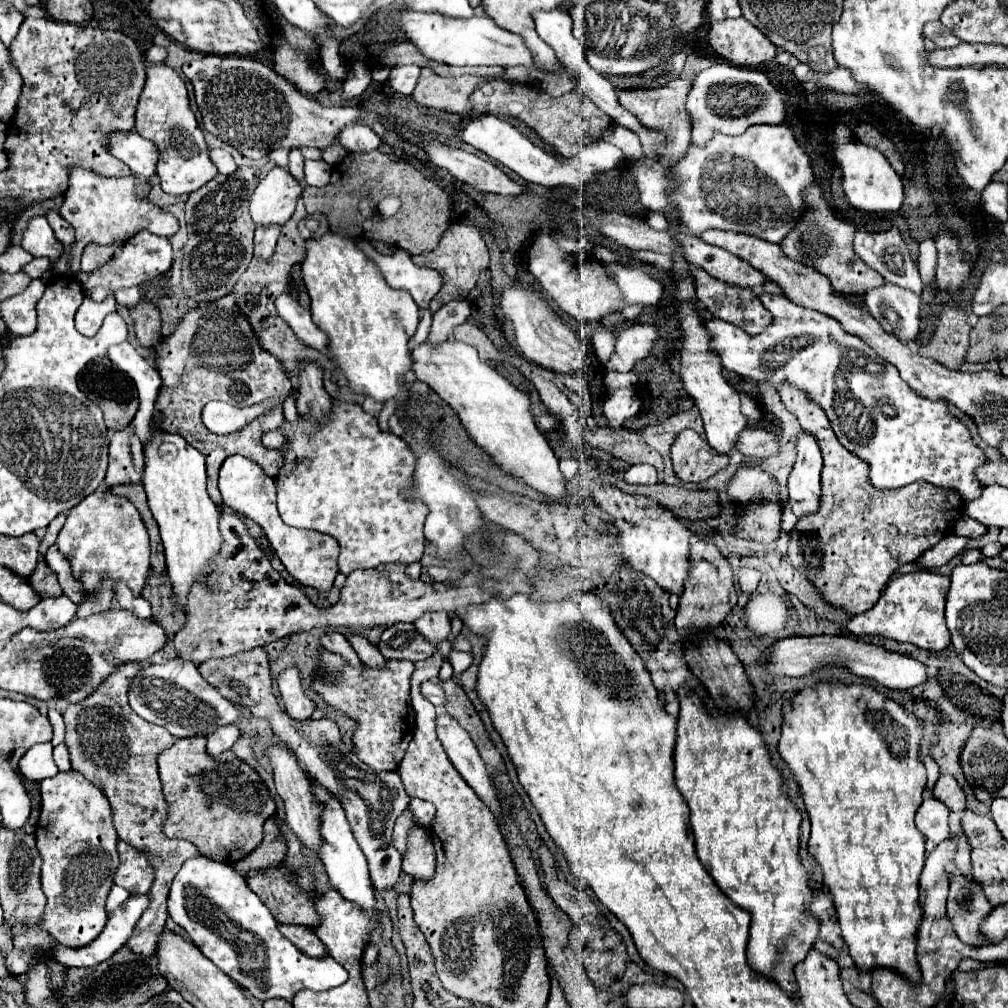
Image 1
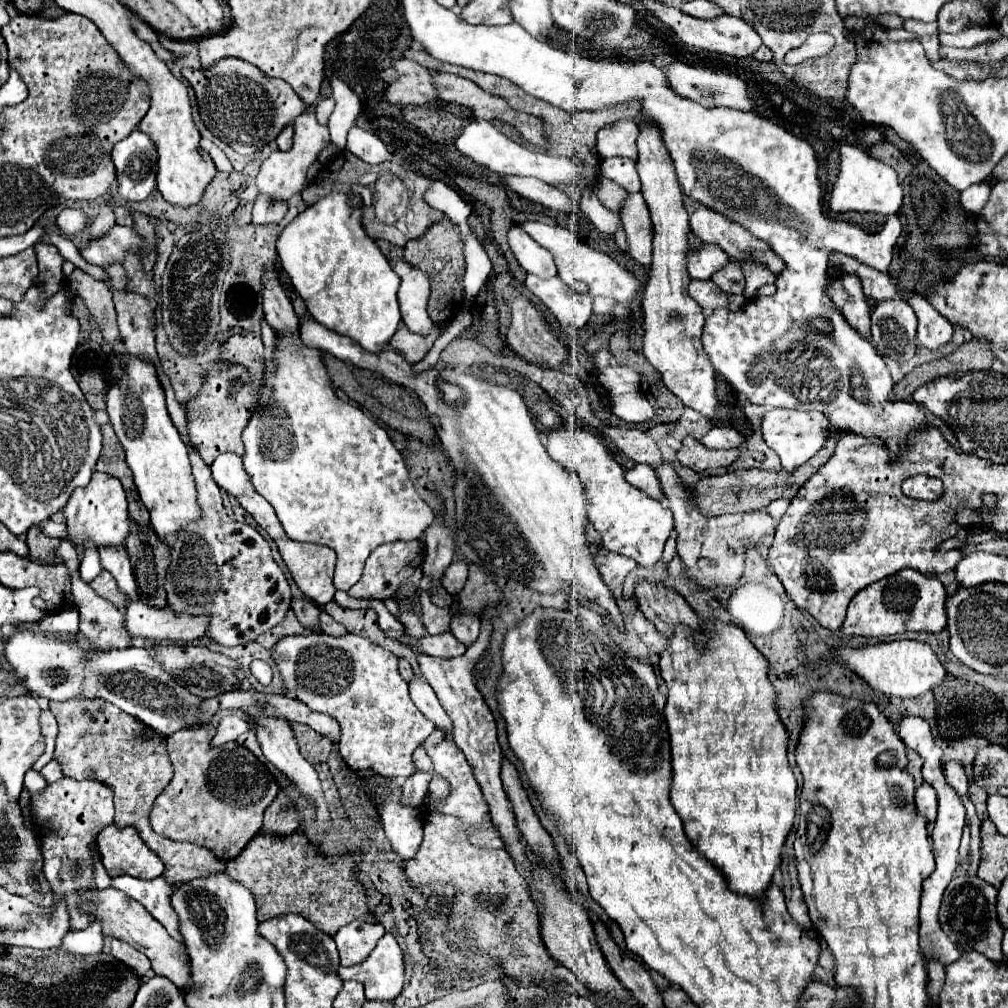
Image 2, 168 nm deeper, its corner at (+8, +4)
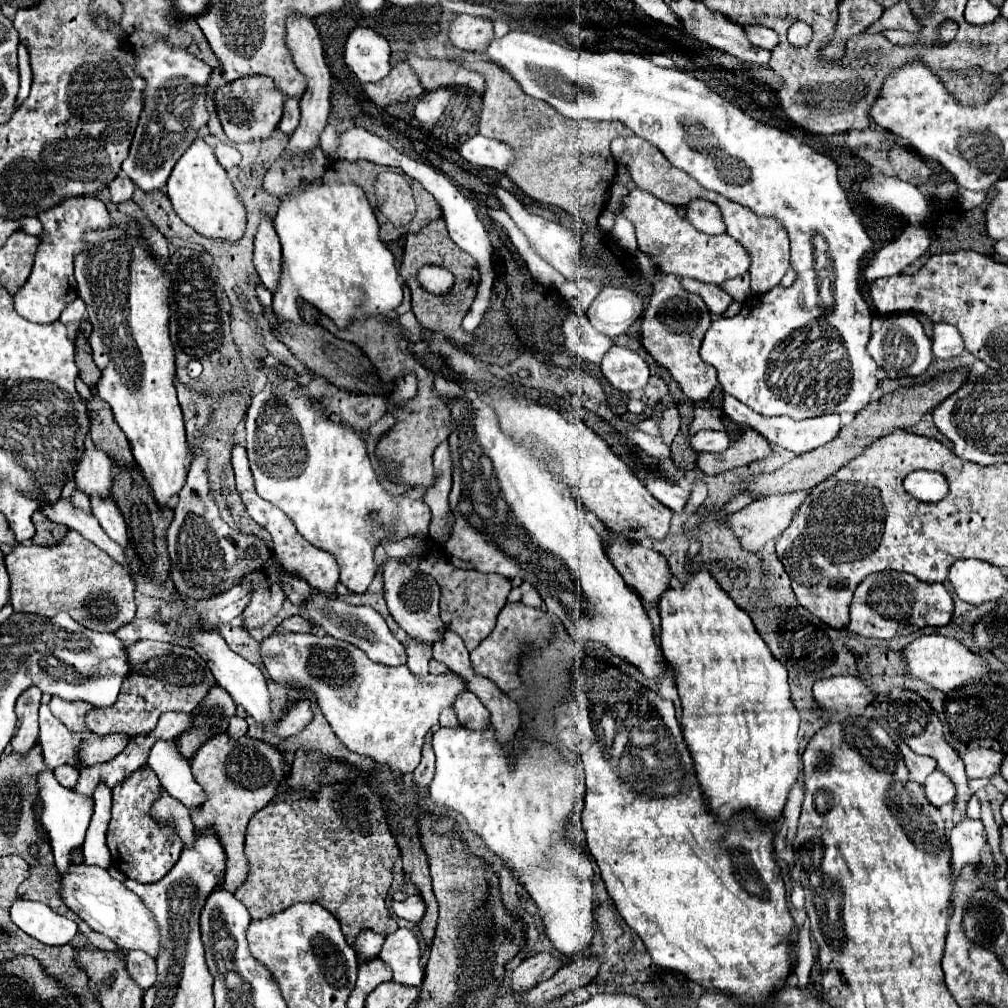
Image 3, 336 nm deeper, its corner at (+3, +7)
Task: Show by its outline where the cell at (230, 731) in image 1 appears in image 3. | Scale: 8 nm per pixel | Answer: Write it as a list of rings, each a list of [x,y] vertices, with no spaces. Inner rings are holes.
[[[235,715],[235,717],[231,719],[231,723],[229,723],[229,729],[227,729],[227,733],[229,733],[233,739],[239,739],[239,737],[243,737],[243,735],[247,733],[247,721],[245,721],[243,717]]]

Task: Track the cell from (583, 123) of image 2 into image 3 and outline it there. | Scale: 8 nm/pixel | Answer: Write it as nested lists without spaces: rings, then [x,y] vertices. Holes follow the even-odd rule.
[[[461,59],[461,63],[485,77],[479,133],[507,143],[515,151],[515,163],[507,167],[511,181],[535,201],[561,207],[581,223],[597,225],[597,217],[605,209],[605,193],[611,189],[617,173],[617,163],[611,157],[609,143],[615,137],[633,135],[631,129],[619,121],[567,119],[545,101],[527,97],[519,83],[495,63],[485,59]]]

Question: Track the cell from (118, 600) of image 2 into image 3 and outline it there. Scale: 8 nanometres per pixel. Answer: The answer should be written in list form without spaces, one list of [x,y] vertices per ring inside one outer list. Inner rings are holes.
[[[75,531],[49,547],[15,545],[5,557],[5,567],[11,579],[11,605],[15,611],[43,617],[65,611],[79,625],[99,633],[115,633],[135,617],[135,585],[127,571]]]

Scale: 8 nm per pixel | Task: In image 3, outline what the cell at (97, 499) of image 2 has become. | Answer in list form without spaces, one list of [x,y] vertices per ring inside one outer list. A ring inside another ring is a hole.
[[[87,441],[81,463],[77,465],[77,473],[75,473],[75,483],[77,487],[91,495],[91,493],[99,493],[99,495],[109,495],[111,493],[111,457],[97,449],[91,441]]]

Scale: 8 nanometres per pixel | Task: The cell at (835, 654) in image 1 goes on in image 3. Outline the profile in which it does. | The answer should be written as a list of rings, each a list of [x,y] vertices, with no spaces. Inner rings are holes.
[[[935,633],[921,635],[913,643],[909,643],[905,647],[905,663],[907,663],[909,677],[921,679],[943,693],[951,693],[951,691],[967,685],[973,679],[985,679],[991,673],[989,663],[981,655],[973,653],[957,639],[951,639],[945,635],[935,635]]]

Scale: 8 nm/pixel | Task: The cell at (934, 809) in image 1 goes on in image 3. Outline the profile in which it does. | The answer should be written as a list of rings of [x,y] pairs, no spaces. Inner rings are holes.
[[[939,769],[933,771],[931,777],[927,777],[927,781],[925,781],[923,787],[925,787],[927,799],[935,807],[941,807],[943,803],[947,803],[947,801],[951,801],[955,797],[955,785],[953,785],[953,781],[945,773],[941,773]]]

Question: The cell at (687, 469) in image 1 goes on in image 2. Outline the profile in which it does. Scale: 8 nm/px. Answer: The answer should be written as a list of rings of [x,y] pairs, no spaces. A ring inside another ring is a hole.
[[[686,436],[676,458],[682,466],[692,468],[694,472],[704,472],[708,468],[730,466],[738,458],[738,454],[740,454],[738,448],[734,448],[734,450],[712,450],[712,448],[706,448],[696,438]]]

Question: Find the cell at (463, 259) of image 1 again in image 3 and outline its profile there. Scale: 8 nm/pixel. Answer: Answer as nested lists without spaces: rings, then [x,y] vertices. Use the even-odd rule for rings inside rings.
[[[437,219],[431,221],[427,227],[423,227],[419,233],[409,233],[407,241],[405,241],[405,255],[403,255],[403,263],[399,267],[399,275],[405,279],[405,283],[411,289],[411,297],[413,297],[413,313],[417,317],[417,321],[421,323],[421,327],[429,329],[429,331],[437,331],[439,335],[447,337],[449,341],[455,343],[473,343],[475,337],[465,333],[461,327],[463,317],[467,315],[467,311],[471,309],[471,303],[475,299],[477,293],[477,285],[479,285],[479,273],[475,267],[475,261],[469,253],[465,253],[463,249],[459,249],[447,229],[445,229],[445,219]],[[423,265],[443,265],[447,267],[453,275],[455,275],[455,285],[453,291],[447,297],[433,297],[429,295],[419,283],[417,283],[417,271]]]

